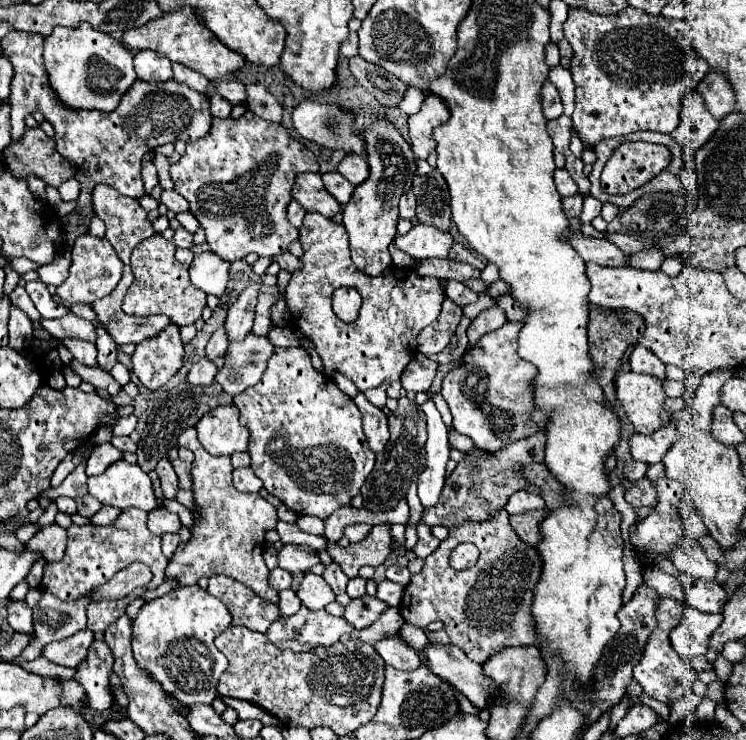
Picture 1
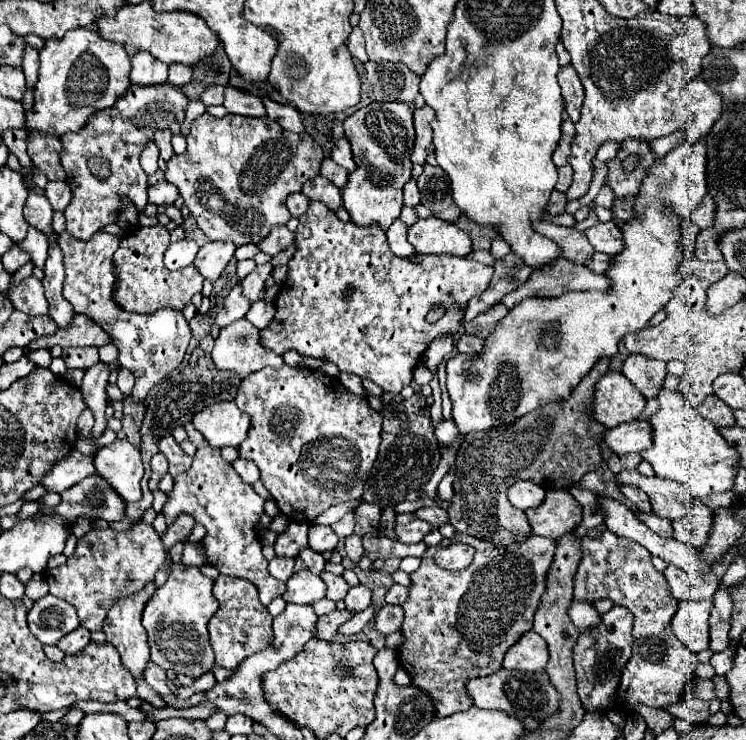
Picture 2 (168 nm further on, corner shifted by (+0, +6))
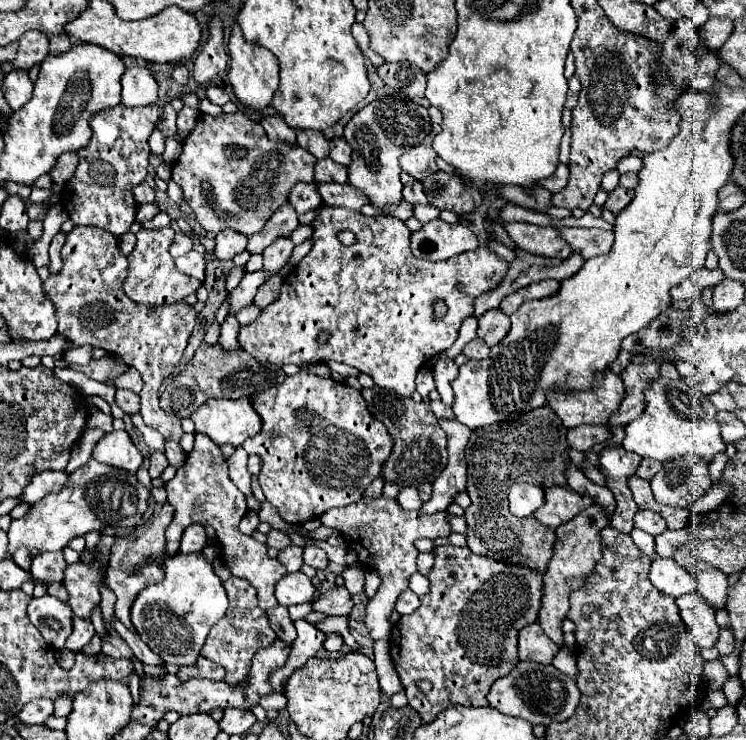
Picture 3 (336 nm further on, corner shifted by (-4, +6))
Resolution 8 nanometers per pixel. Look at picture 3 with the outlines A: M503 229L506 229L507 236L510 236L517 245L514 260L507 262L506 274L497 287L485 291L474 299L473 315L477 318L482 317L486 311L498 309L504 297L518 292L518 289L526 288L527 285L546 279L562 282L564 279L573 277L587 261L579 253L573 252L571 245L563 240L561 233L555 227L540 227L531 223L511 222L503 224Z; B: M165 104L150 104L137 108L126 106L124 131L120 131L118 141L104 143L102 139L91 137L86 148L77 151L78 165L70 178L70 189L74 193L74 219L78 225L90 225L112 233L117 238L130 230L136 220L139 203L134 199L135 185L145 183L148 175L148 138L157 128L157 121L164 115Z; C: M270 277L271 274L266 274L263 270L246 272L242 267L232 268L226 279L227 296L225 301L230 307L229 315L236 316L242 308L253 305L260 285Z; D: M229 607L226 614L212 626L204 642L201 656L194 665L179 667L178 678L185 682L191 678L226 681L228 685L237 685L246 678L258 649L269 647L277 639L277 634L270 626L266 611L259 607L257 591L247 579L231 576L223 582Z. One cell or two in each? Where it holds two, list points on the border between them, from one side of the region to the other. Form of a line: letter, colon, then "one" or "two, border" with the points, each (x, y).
A: two, border (517, 248), (523, 248), (534, 254), (557, 258), (565, 258), (573, 252)
B: one
C: two, border (246, 272), (239, 282), (227, 292)
D: two, border (201, 656), (217, 663), (224, 670), (222, 679)

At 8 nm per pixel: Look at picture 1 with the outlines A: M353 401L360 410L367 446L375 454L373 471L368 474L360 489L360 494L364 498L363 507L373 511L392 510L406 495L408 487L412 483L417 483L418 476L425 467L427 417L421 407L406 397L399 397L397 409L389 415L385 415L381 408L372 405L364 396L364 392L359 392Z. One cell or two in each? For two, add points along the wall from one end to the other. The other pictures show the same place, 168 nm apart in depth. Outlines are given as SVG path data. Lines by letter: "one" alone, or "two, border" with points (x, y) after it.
A: two, border (387, 415), (390, 436), (385, 447), (375, 454)

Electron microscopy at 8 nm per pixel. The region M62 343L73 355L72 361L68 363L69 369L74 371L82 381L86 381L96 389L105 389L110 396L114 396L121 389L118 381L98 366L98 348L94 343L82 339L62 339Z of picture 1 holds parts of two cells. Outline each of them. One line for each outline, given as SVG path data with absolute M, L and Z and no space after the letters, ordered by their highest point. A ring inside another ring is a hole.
M62 339L62 343L70 350L74 359L89 367L98 367L98 348L94 343L82 339Z
M72 359L72 361L68 363L68 367L74 371L82 381L94 385L96 389L105 389L110 396L116 395L119 389L121 389L121 385L110 375L109 371L101 369L100 366L89 367L78 362L77 359Z

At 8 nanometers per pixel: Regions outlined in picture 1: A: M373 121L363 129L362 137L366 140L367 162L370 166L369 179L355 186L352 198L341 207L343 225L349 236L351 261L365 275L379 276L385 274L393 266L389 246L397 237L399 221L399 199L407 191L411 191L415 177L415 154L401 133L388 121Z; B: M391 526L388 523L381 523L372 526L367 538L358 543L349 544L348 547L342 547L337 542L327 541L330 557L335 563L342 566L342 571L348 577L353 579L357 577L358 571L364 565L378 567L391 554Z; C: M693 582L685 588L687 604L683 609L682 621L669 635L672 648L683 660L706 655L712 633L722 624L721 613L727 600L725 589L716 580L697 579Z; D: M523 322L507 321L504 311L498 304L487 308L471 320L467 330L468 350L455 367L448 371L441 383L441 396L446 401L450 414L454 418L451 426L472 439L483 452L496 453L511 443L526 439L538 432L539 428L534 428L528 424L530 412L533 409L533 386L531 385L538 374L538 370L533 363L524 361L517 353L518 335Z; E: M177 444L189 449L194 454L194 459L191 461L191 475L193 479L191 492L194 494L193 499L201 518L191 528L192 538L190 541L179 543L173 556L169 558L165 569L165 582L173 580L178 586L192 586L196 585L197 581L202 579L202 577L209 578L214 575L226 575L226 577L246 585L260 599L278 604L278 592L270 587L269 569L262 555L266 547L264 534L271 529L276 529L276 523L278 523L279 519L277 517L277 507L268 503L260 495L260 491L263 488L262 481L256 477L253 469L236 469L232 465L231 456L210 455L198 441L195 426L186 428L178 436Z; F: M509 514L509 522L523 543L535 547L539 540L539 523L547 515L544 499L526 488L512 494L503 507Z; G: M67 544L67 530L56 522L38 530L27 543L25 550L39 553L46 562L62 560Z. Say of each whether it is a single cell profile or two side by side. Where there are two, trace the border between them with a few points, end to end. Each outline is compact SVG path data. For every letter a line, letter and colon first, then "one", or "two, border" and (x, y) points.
A: one
B: one
C: two, border (686, 604), (690, 604), (703, 612), (720, 614)
D: two, border (507, 321), (498, 328), (486, 332), (468, 348)
E: two, border (234, 467), (232, 485), (242, 492), (259, 492)
F: two, border (545, 508), (523, 510), (509, 515)
G: one

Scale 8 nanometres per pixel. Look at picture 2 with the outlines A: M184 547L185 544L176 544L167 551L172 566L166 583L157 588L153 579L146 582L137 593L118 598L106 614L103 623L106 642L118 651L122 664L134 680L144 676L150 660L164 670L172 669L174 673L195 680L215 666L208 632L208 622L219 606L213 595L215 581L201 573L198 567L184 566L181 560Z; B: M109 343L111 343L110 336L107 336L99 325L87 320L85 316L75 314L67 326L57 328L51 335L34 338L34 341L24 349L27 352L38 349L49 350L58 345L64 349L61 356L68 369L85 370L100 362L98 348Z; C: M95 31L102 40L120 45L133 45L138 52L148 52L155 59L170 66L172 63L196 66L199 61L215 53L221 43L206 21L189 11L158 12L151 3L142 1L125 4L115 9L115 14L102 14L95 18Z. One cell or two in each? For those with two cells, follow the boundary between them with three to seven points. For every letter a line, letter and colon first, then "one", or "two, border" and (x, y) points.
A: two, border (157, 588), (143, 606), (140, 620), (141, 627), (146, 635), (150, 659)
B: two, border (98, 347), (90, 344), (88, 346), (75, 346), (64, 349)
C: one

